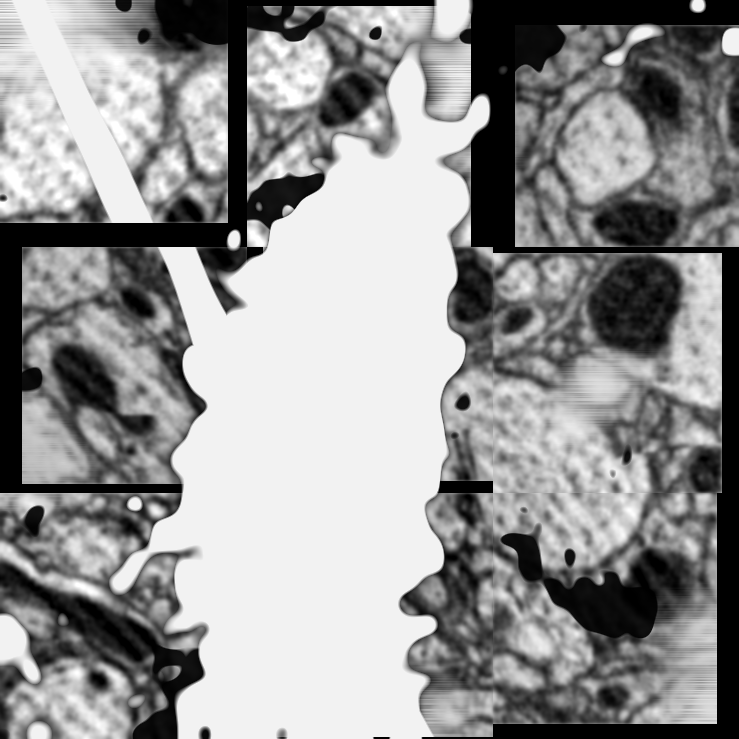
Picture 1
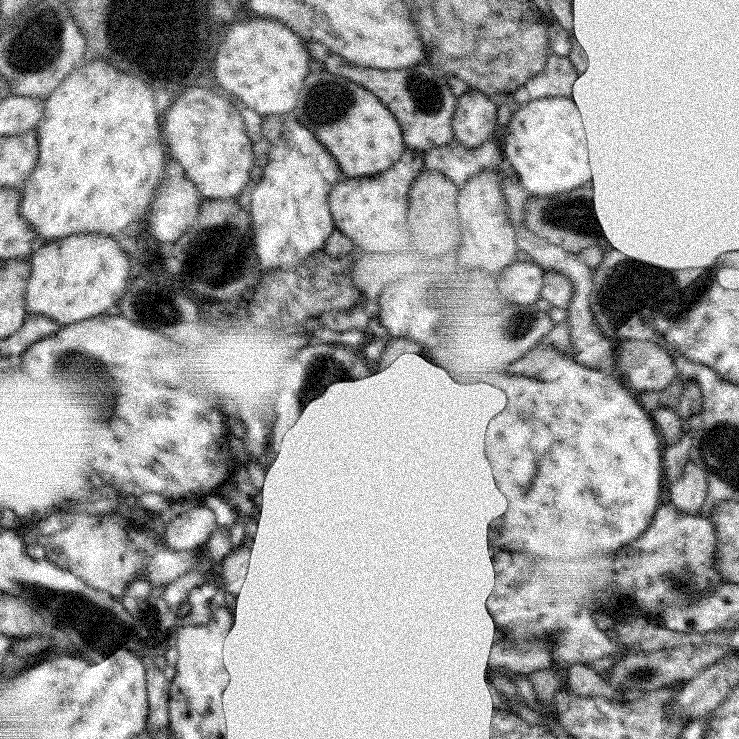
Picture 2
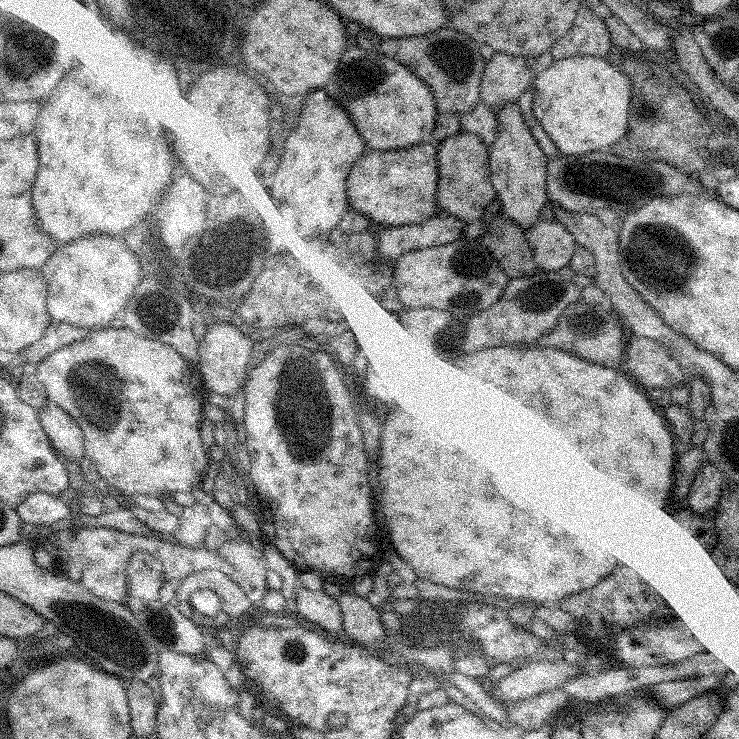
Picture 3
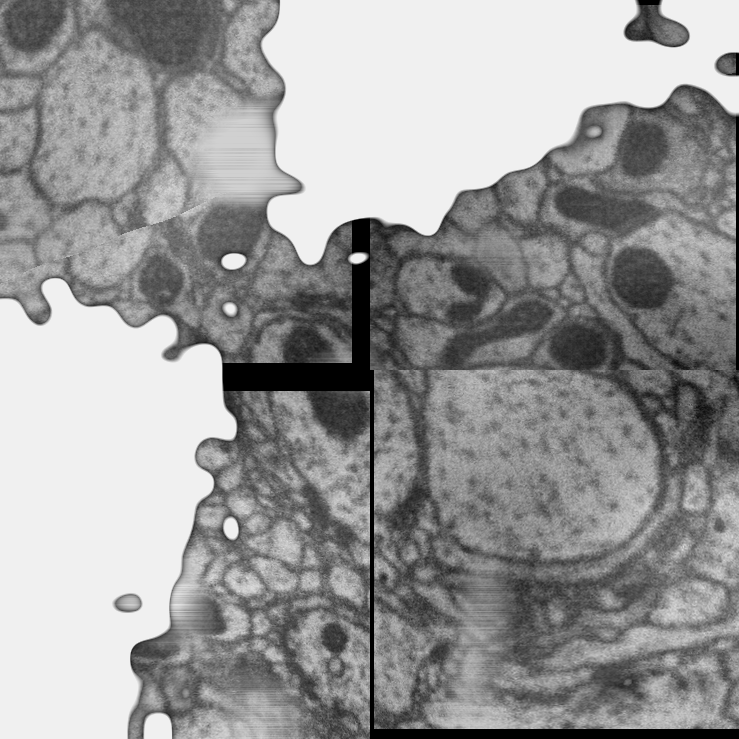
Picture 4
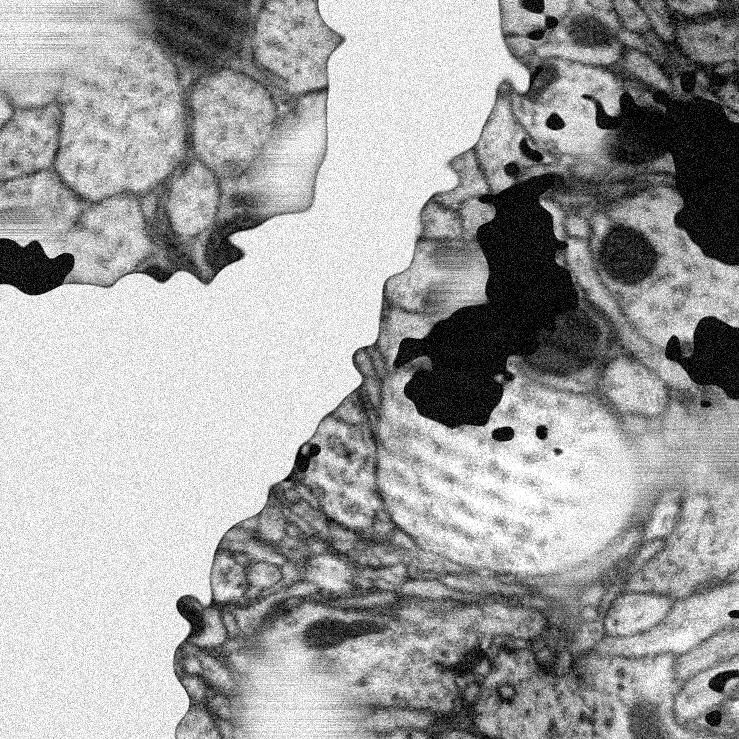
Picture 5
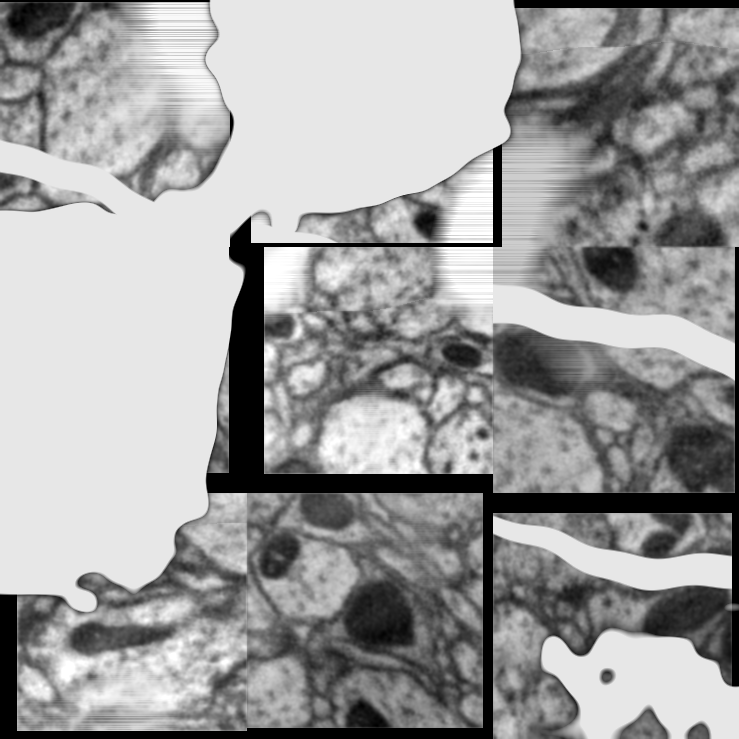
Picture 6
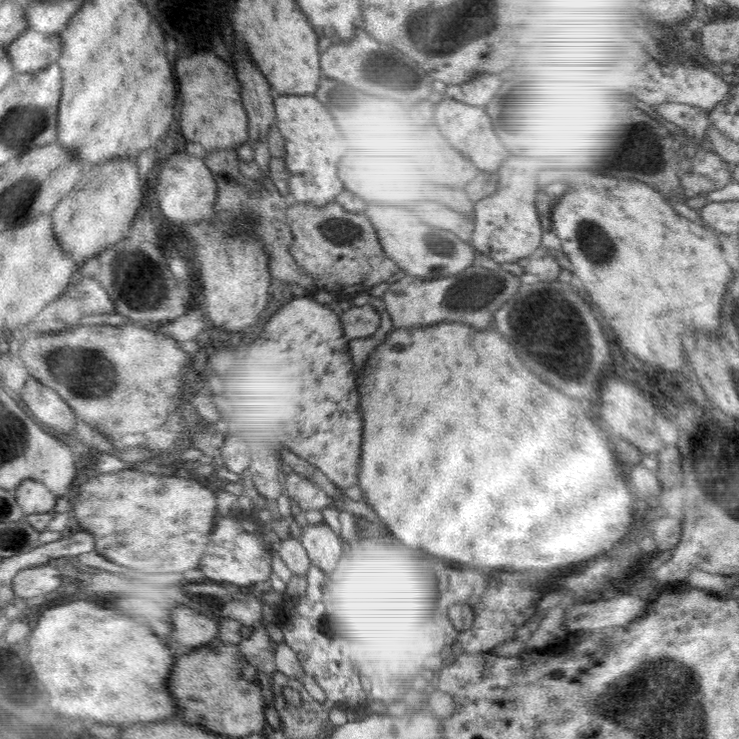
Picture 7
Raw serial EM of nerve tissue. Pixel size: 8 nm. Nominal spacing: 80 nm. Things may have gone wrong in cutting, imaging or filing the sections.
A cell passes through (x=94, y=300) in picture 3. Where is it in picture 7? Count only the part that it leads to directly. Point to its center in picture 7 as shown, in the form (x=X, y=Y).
(x=97, y=211)

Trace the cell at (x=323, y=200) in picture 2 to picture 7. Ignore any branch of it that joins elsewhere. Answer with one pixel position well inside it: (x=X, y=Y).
(x=313, y=137)

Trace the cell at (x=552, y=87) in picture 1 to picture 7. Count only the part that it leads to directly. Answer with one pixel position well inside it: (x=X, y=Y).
(x=461, y=18)

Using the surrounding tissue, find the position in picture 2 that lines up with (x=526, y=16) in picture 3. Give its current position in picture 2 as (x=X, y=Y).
(x=495, y=49)

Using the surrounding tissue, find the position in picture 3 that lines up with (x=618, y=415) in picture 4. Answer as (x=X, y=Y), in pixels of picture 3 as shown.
(x=623, y=413)

